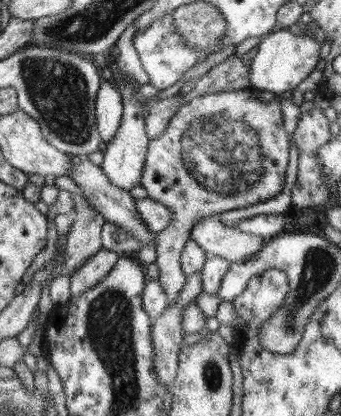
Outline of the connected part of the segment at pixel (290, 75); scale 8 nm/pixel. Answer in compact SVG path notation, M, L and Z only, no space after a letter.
M276 28L263 37L258 51L251 59L249 82L252 87L277 95L293 90L315 70L320 54L319 35L312 31L292 33L288 29Z

